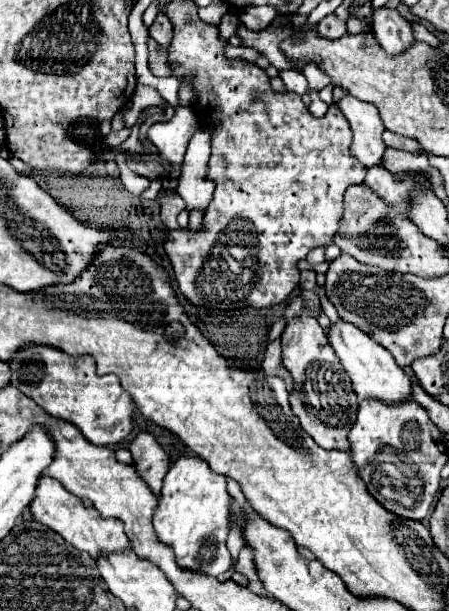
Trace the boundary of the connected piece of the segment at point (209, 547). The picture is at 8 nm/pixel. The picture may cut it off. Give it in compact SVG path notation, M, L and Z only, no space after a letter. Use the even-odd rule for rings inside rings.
M179 457L163 479L161 499L153 515L153 527L159 541L173 547L177 563L207 575L221 575L231 565L231 553L225 545L231 531L231 505L235 499L227 493L227 477L209 471L201 457Z

